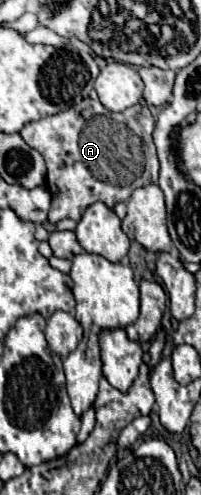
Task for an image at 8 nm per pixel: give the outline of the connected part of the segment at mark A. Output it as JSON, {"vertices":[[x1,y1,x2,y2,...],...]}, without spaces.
{"vertices":[[89,97,67,111,61,111,25,125,21,129,21,137,29,147,37,149,47,163,47,189,53,195,49,221,57,223,59,219,65,219,65,217,79,221,83,211,91,203,103,201,109,207,113,207,119,201,127,201,135,191,135,187,149,185,151,181,155,183,159,175,159,161,153,145,153,129,155,129,155,121,149,107,135,105,133,109,123,113,111,113,99,101,93,101]]}

